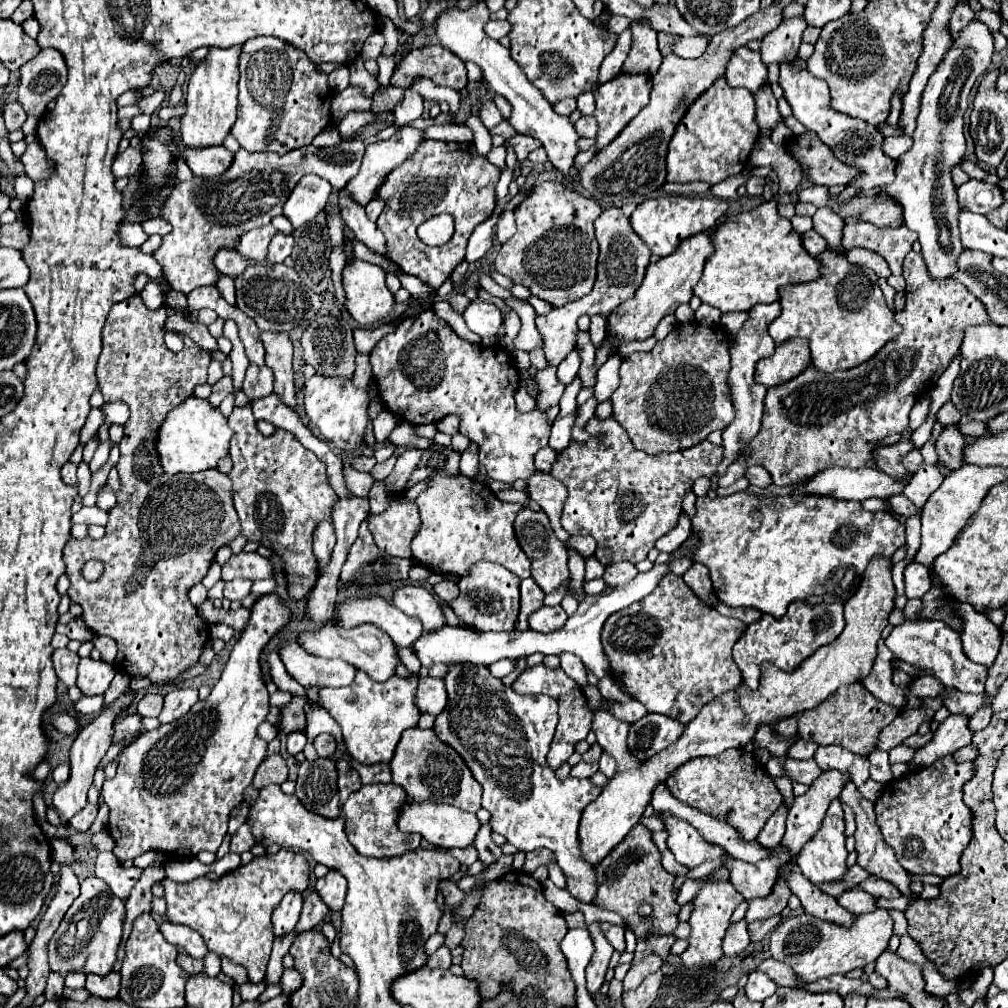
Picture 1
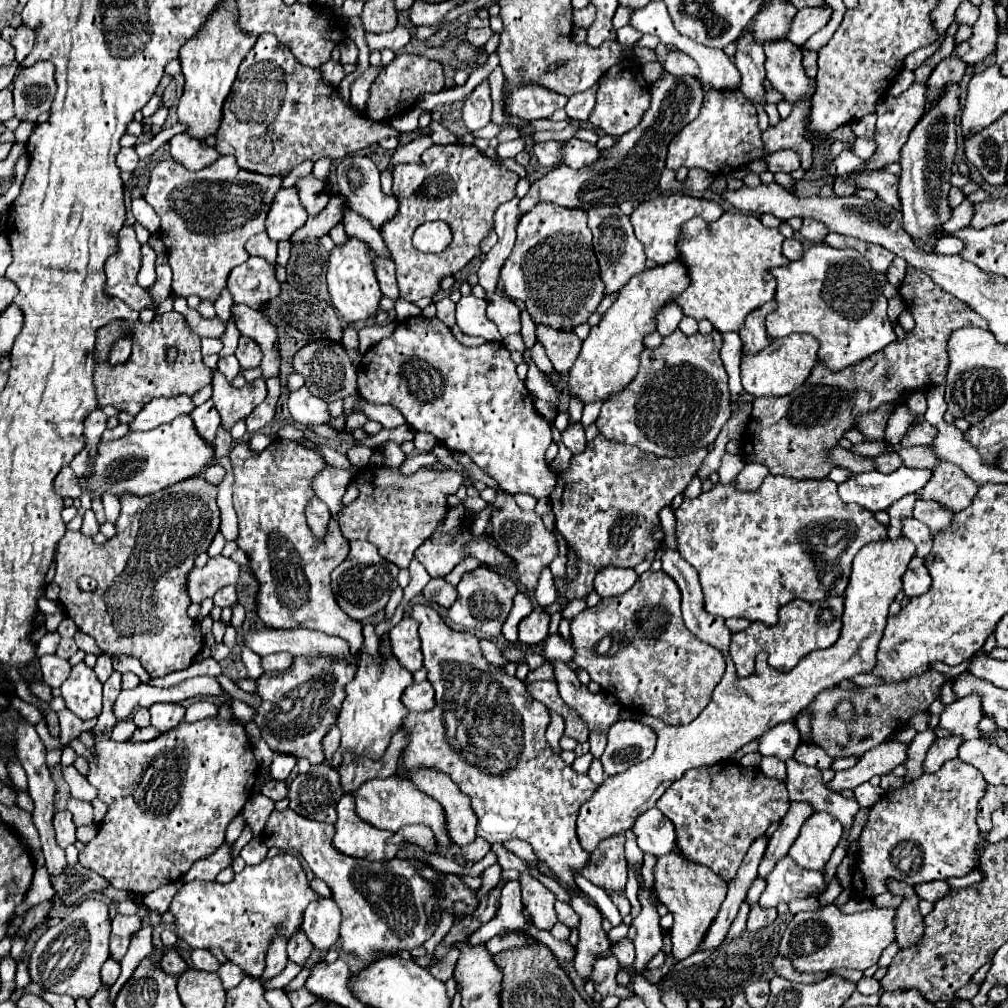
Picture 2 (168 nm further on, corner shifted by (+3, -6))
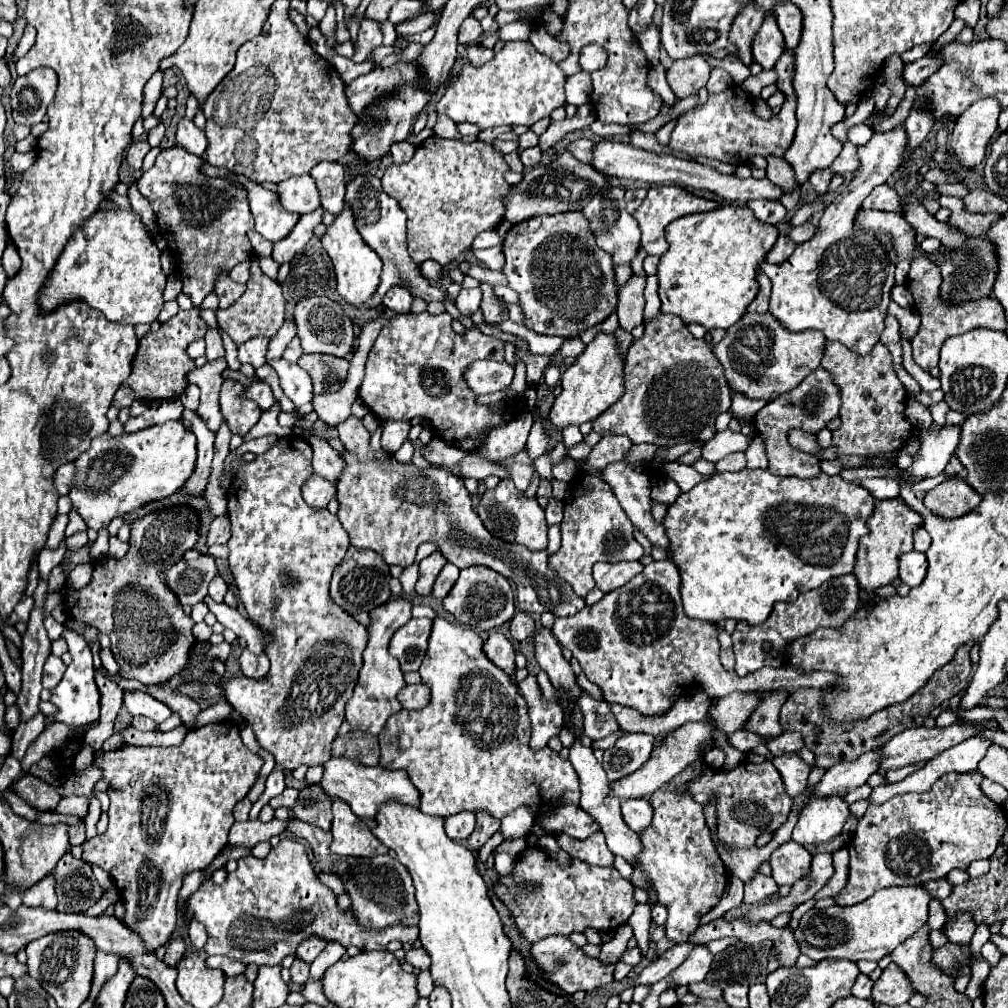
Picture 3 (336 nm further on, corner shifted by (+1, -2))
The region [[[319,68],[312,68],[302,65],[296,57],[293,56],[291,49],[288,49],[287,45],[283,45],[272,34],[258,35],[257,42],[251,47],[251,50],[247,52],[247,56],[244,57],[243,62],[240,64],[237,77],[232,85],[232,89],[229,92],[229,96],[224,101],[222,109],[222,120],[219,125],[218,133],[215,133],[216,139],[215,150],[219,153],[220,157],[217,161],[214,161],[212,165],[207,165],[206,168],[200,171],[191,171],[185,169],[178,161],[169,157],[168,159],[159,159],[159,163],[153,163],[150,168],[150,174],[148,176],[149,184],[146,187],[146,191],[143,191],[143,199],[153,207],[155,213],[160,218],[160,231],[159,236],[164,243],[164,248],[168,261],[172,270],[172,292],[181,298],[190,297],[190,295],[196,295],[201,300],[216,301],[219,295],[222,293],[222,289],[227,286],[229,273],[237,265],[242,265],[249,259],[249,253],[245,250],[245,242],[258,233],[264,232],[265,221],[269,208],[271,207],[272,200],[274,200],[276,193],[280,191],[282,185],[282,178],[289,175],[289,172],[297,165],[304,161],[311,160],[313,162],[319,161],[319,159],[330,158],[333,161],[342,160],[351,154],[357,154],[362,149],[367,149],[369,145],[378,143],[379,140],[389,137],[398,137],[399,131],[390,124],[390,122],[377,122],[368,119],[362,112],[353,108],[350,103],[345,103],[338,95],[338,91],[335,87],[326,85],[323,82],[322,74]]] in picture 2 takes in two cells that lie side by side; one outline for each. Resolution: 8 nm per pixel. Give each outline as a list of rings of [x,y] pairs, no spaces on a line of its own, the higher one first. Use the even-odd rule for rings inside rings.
[[[258,35],[257,42],[240,64],[234,85],[224,101],[222,120],[218,133],[214,135],[214,149],[220,156],[233,156],[240,169],[284,178],[296,165],[304,161],[315,162],[324,158],[330,158],[332,162],[342,160],[383,138],[399,138],[399,131],[390,122],[372,121],[353,108],[353,105],[345,103],[335,87],[323,82],[319,70],[302,65],[293,56],[291,49],[283,45],[275,35]]]
[[[220,156],[217,161],[214,161],[212,165],[207,165],[206,168],[200,171],[191,171],[185,169],[178,161],[169,157],[168,159],[159,159],[159,163],[153,163],[152,168],[150,168],[150,174],[148,176],[149,184],[146,187],[146,191],[143,191],[143,199],[153,207],[155,213],[160,218],[160,231],[159,236],[164,243],[164,248],[168,261],[172,270],[172,292],[181,298],[190,297],[190,295],[196,295],[197,298],[201,300],[216,301],[219,295],[222,293],[222,289],[227,286],[227,281],[229,278],[229,273],[237,265],[242,265],[249,259],[249,253],[245,250],[245,242],[258,233],[264,232],[265,221],[267,213],[269,213],[269,208],[271,207],[272,200],[274,200],[276,193],[280,191],[280,186],[282,185],[282,178],[280,176],[266,176],[259,173],[253,173],[252,171],[246,171],[246,169],[240,169],[236,165],[236,161],[233,156]]]

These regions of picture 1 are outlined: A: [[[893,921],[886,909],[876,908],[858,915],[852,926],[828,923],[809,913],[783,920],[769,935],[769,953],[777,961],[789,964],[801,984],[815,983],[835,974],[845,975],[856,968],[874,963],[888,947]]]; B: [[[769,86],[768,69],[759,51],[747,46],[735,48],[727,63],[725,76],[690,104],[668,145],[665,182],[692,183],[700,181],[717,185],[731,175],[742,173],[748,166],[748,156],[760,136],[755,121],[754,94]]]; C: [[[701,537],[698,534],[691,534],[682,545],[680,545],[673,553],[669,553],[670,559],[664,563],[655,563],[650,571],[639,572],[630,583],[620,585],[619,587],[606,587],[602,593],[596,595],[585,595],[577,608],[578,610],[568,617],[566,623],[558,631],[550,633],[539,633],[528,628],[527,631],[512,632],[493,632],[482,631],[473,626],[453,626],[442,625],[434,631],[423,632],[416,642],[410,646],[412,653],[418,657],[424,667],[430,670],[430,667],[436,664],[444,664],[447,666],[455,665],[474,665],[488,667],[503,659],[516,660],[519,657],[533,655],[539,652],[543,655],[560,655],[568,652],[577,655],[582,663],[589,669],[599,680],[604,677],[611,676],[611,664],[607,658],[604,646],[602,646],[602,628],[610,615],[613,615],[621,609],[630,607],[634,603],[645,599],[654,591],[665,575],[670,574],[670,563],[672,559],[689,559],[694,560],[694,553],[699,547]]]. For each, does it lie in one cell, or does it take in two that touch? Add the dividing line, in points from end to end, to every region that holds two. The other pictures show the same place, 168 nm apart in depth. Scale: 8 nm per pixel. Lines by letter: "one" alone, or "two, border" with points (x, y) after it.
A: one
B: two, border (725, 76), (726, 81), (731, 86), (746, 88), (753, 94)
C: one

